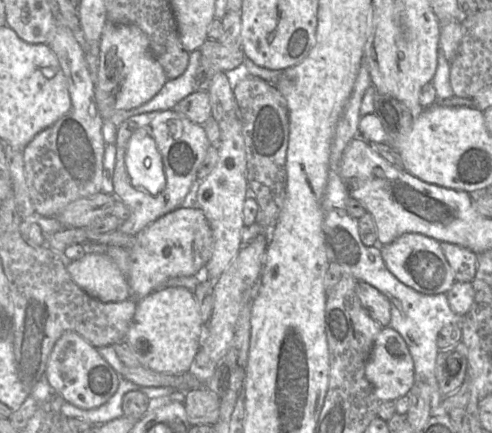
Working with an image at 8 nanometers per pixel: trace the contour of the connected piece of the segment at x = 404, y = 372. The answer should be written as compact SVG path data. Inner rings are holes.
M383 327L377 335L366 363L365 376L372 384L380 402L395 401L406 396L414 385L415 372L413 359L406 342L392 327Z

